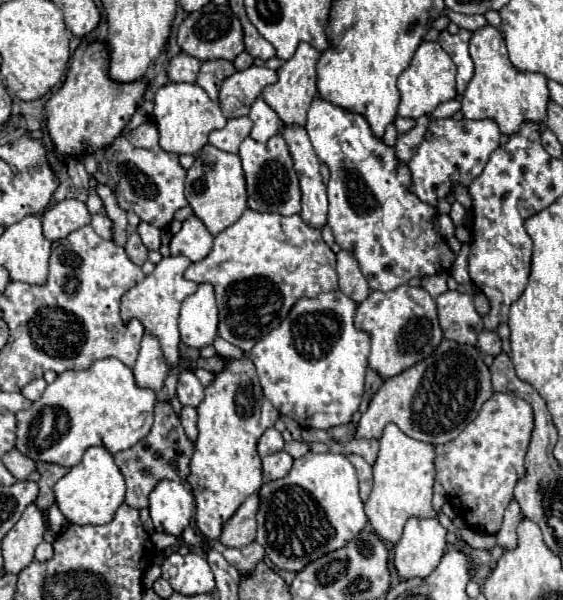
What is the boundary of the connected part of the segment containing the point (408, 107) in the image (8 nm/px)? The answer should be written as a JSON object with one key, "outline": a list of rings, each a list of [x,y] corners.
{"outline":[[[422,42],[410,62],[410,66],[398,78],[398,90],[402,94],[398,116],[402,118],[420,118],[432,114],[432,110],[456,96],[456,64],[440,48],[438,42]]]}

